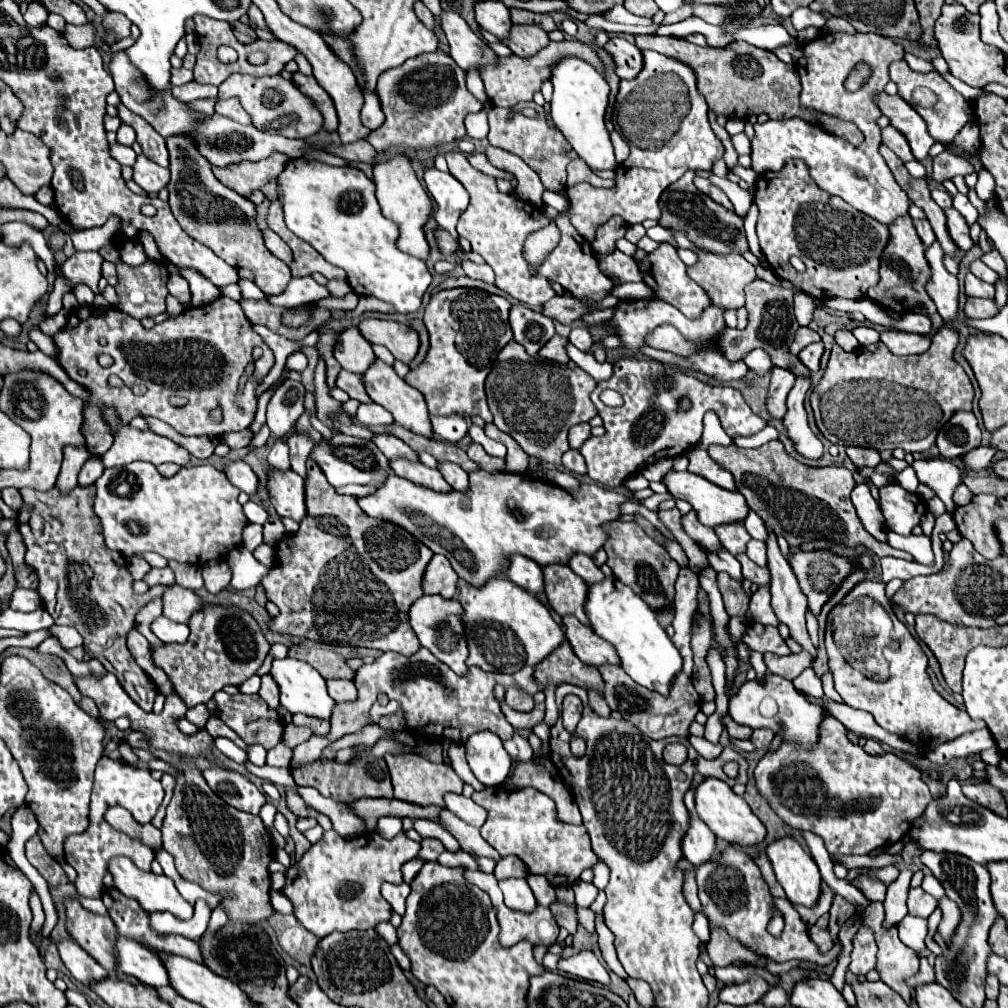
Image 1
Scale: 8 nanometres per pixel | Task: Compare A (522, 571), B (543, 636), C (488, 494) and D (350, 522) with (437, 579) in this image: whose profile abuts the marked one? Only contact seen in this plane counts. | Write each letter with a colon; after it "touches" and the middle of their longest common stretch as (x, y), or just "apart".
A: apart
B: touches (456, 589)
C: touches (450, 563)
D: touches (423, 573)

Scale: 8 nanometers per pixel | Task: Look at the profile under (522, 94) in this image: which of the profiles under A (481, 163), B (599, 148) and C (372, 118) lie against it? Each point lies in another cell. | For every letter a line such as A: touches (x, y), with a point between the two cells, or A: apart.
A: apart
B: touches (579, 58)
C: apart

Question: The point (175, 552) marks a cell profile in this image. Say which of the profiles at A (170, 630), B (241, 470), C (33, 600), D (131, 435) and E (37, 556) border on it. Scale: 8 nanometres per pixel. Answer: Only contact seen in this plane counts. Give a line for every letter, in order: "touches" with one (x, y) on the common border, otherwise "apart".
A: apart
B: touches (230, 482)
C: apart
D: touches (131, 463)
E: touches (101, 526)

